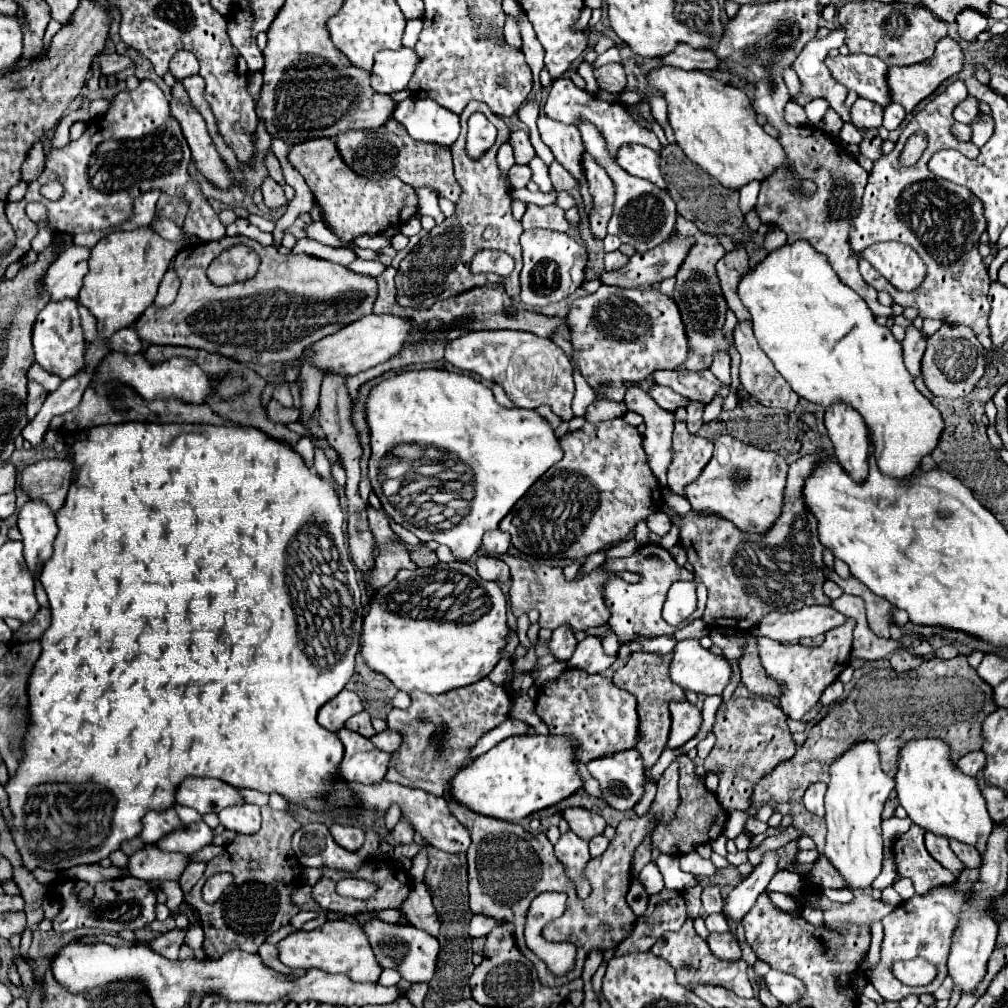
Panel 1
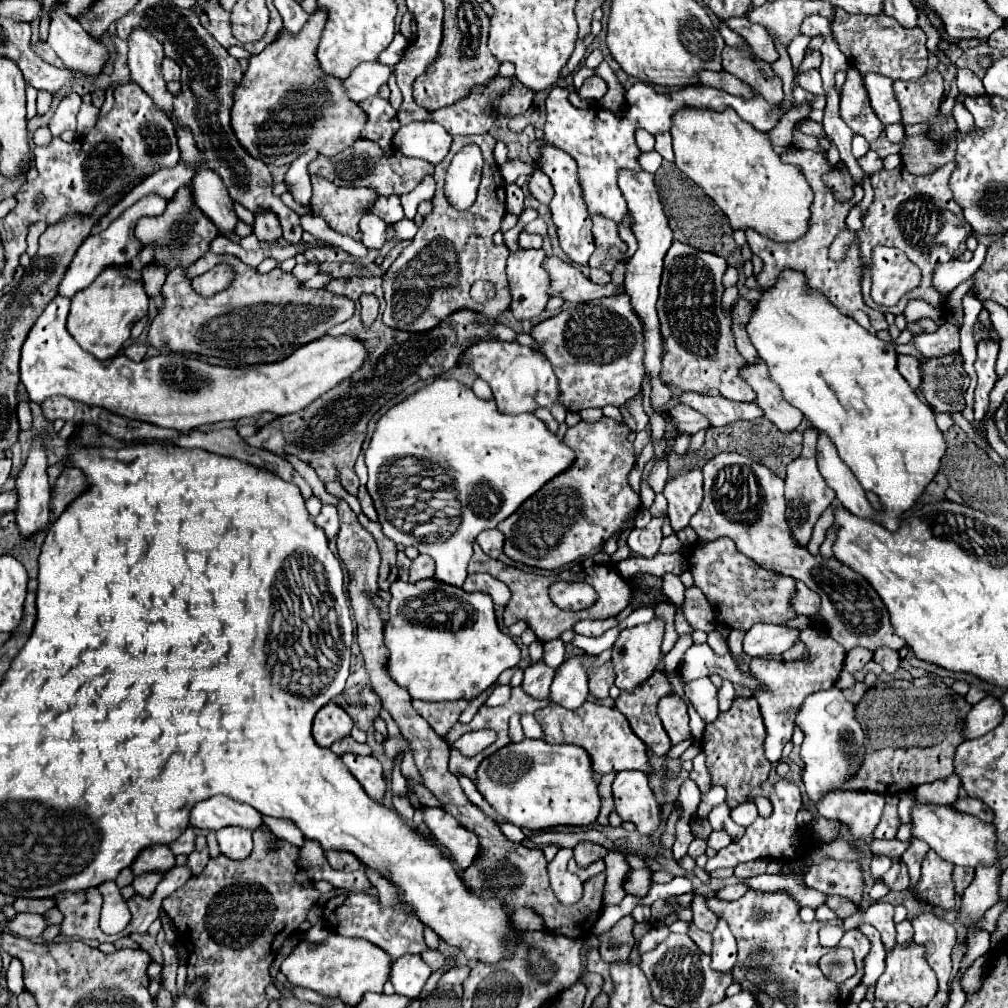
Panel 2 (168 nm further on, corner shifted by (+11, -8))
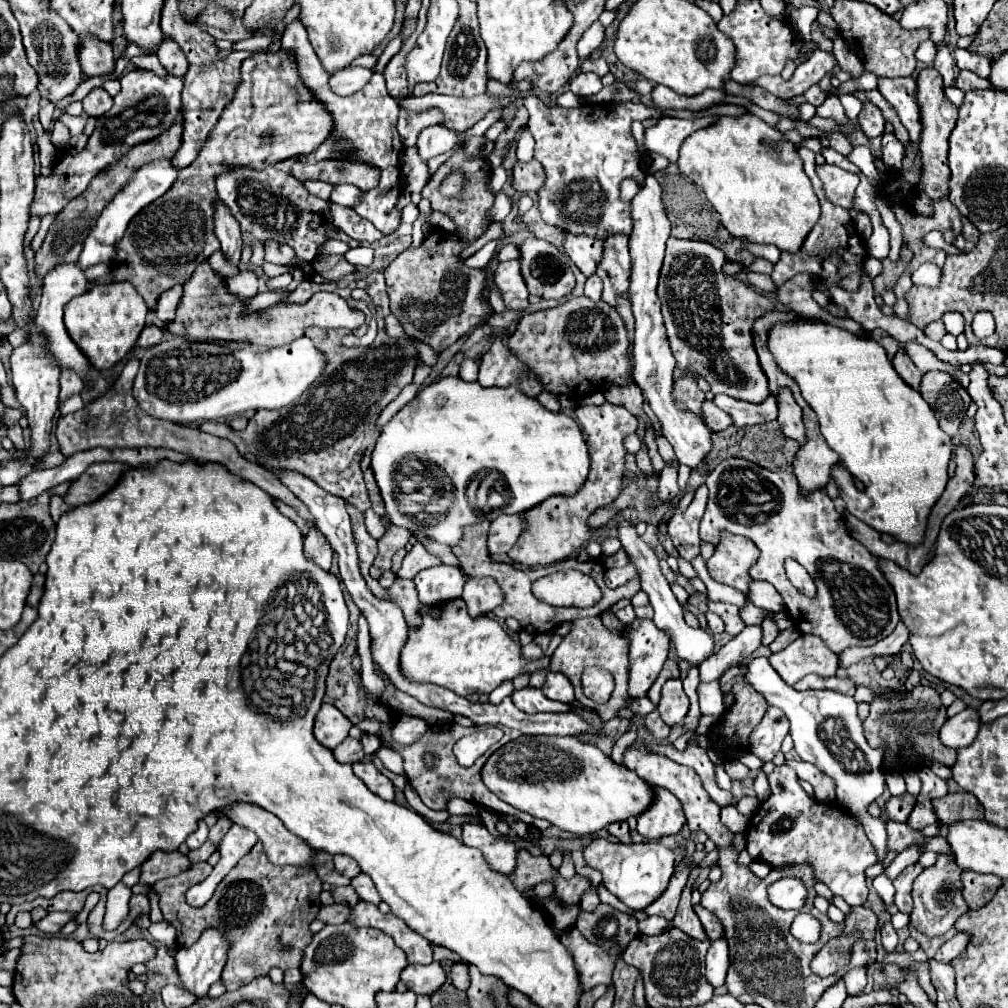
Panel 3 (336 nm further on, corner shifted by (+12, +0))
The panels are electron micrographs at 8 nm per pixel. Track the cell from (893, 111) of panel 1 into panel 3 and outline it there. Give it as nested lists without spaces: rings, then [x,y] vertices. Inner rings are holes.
[[[888,132],[882,136],[882,160],[888,170],[900,170],[904,158],[904,146],[894,136],[894,132]]]

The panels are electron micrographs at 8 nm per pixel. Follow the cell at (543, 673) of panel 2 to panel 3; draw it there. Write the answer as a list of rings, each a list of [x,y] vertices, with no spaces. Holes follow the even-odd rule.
[[[524,686],[522,690],[516,690],[510,698],[516,704],[516,708],[520,708],[526,714],[534,714],[534,712],[568,712],[570,710],[570,706],[546,698],[540,688],[532,688],[532,686]]]

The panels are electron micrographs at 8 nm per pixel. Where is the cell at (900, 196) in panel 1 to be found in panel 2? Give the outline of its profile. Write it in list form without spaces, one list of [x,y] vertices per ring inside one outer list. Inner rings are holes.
[[[955,162],[945,164],[933,174],[927,176],[913,176],[909,174],[903,166],[895,170],[879,170],[877,174],[871,176],[871,186],[873,186],[873,202],[867,208],[867,214],[863,218],[863,230],[841,230],[835,242],[829,248],[829,254],[833,260],[839,260],[845,256],[849,244],[853,240],[861,242],[861,258],[865,262],[871,260],[871,253],[875,246],[889,246],[889,248],[899,248],[907,254],[907,258],[919,266],[921,270],[921,284],[911,290],[911,294],[905,294],[895,306],[879,306],[871,300],[871,272],[868,263],[863,269],[863,298],[867,306],[881,310],[881,312],[891,312],[891,314],[901,314],[911,298],[923,298],[933,306],[943,306],[945,298],[939,296],[939,292],[931,286],[931,274],[937,264],[949,262],[955,256],[961,256],[965,248],[967,236],[973,232],[969,222],[963,218],[961,208],[955,204],[951,188],[949,188],[949,176],[955,170]]]

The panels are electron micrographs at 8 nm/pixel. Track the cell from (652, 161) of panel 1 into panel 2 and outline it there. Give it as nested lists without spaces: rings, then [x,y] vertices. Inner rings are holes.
[[[621,170],[619,172],[619,188],[627,200],[627,208],[629,214],[633,218],[633,234],[637,238],[637,252],[627,260],[627,270],[625,270],[625,292],[631,298],[633,310],[635,314],[639,314],[639,320],[643,322],[643,348],[645,348],[645,356],[643,356],[643,366],[645,366],[645,376],[649,378],[651,384],[651,406],[655,408],[655,412],[659,412],[665,418],[665,438],[667,440],[675,440],[677,436],[681,436],[681,432],[677,430],[677,426],[673,426],[671,418],[669,418],[669,408],[667,404],[673,398],[671,388],[661,380],[661,358],[663,358],[663,338],[661,338],[661,330],[659,330],[659,318],[657,318],[657,310],[655,310],[655,302],[659,298],[659,284],[661,284],[661,272],[663,272],[663,258],[667,254],[667,250],[673,244],[673,232],[669,228],[667,216],[663,212],[663,204],[659,200],[659,192],[657,186],[653,182],[653,174],[649,172],[633,172],[633,170]]]

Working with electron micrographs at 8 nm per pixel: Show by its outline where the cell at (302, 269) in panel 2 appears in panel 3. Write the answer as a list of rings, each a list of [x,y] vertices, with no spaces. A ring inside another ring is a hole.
[[[286,272],[286,274],[282,274],[282,276],[270,278],[270,280],[268,280],[268,288],[270,288],[270,290],[284,290],[284,288],[288,288],[290,282],[292,282],[292,274]]]

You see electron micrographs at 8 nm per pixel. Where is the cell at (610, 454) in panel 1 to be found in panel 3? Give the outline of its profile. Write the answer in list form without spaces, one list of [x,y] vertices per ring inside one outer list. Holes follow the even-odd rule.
[[[602,404],[602,406],[578,406],[576,420],[586,436],[586,444],[590,450],[590,474],[574,496],[550,496],[548,500],[540,502],[538,506],[524,512],[526,526],[518,538],[518,542],[510,548],[508,556],[514,562],[528,564],[528,566],[546,566],[568,558],[574,550],[578,550],[584,542],[588,542],[596,528],[588,526],[588,518],[602,506],[612,504],[622,490],[624,478],[624,460],[626,448],[624,438],[638,428],[638,420],[624,408],[616,404]]]

